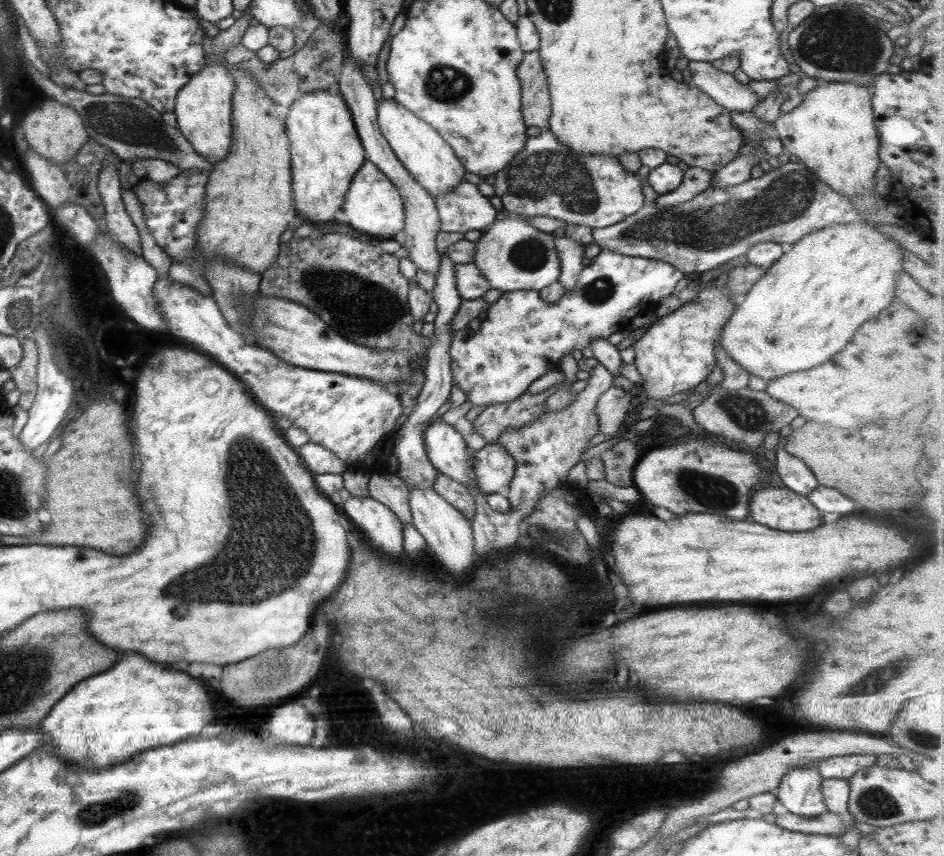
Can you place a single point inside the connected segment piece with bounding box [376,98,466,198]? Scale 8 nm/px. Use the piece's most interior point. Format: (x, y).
(425, 155)

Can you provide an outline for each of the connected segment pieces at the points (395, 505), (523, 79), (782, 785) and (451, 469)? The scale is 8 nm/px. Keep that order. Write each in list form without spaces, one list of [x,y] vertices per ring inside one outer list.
[[[375,471],[368,478],[367,492],[370,497],[384,504],[402,523],[410,523],[408,488],[393,472]]]
[[[538,52],[523,53],[516,68],[520,84],[520,111],[525,127],[547,130],[550,117],[550,96]]]
[[[800,767],[787,771],[779,780],[775,798],[790,814],[814,818],[826,812],[816,768]]]
[[[444,421],[431,422],[423,431],[423,448],[427,461],[441,474],[466,486],[474,480],[473,458],[466,451],[461,435]]]

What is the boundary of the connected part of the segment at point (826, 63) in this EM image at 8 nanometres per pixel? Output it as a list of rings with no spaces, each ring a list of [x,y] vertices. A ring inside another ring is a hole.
[[[851,3],[815,8],[806,19],[788,31],[786,46],[793,62],[809,78],[814,77],[820,83],[854,82],[856,85],[870,86],[874,76],[885,73],[889,57],[893,54],[893,42],[885,35],[885,31],[877,27],[875,21],[875,18]]]

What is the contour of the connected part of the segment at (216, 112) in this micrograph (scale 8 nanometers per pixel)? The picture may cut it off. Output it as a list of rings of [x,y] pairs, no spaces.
[[[205,65],[197,74],[191,75],[187,84],[179,89],[175,97],[173,114],[176,118],[176,128],[189,142],[191,148],[201,155],[209,164],[223,160],[232,142],[231,129],[231,93],[234,84],[227,76],[223,65]]]

